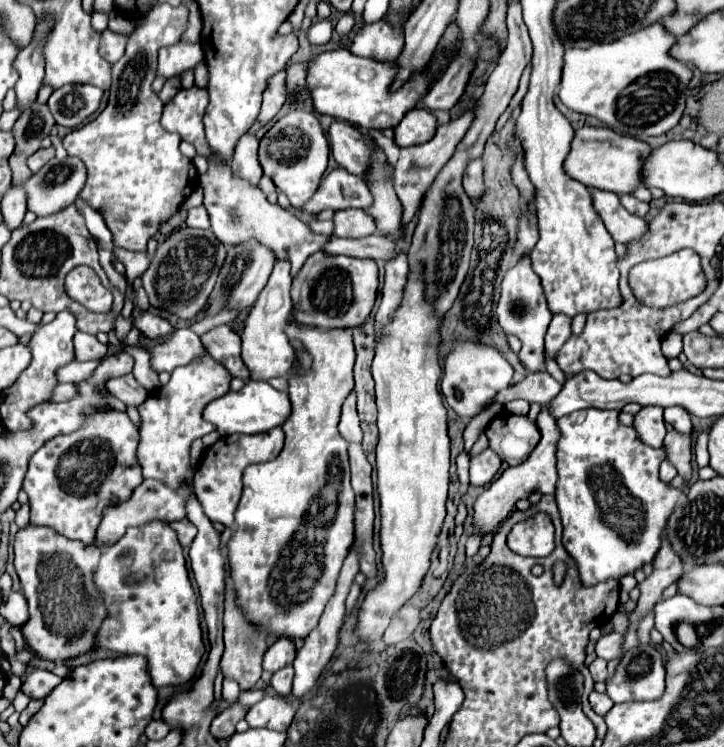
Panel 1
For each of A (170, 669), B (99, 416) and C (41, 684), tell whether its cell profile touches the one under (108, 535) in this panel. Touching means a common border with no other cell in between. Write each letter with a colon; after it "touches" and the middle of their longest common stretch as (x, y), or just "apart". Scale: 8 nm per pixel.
A: touches (136, 527)
B: touches (126, 499)
C: apart

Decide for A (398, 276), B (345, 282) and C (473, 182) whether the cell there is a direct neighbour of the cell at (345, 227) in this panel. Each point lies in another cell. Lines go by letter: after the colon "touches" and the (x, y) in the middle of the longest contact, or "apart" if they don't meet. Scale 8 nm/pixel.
A: apart
B: apart
C: apart

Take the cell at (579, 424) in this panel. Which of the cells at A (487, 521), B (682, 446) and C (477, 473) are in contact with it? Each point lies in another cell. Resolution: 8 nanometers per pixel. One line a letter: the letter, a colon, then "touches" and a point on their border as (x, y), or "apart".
A: touches (555, 455)
B: touches (665, 452)
C: apart

